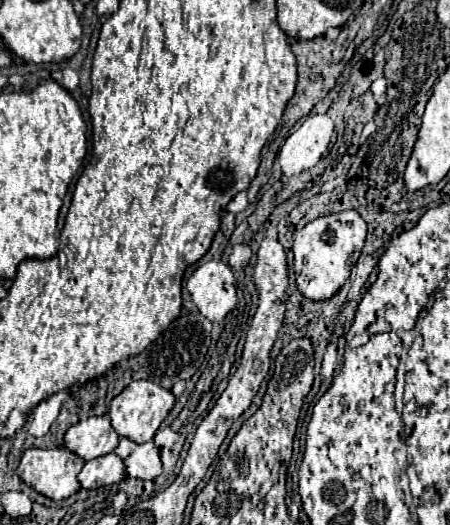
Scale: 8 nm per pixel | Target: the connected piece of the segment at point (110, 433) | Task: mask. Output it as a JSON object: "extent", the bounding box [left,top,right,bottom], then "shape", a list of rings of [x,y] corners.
{"extent":[65,416,119,460],"shape":[[[93,416],[77,422],[65,434],[65,448],[81,456],[83,460],[93,460],[97,456],[111,454],[119,444],[119,434],[113,430],[107,416]]]}

